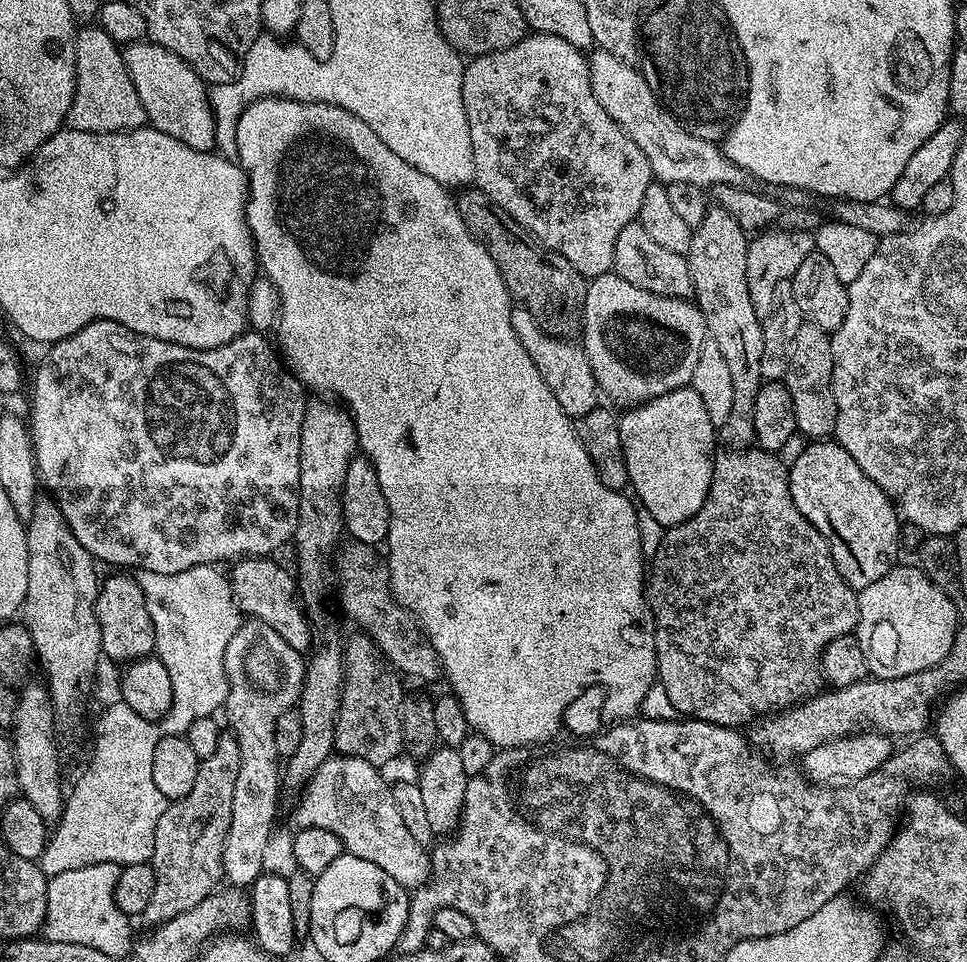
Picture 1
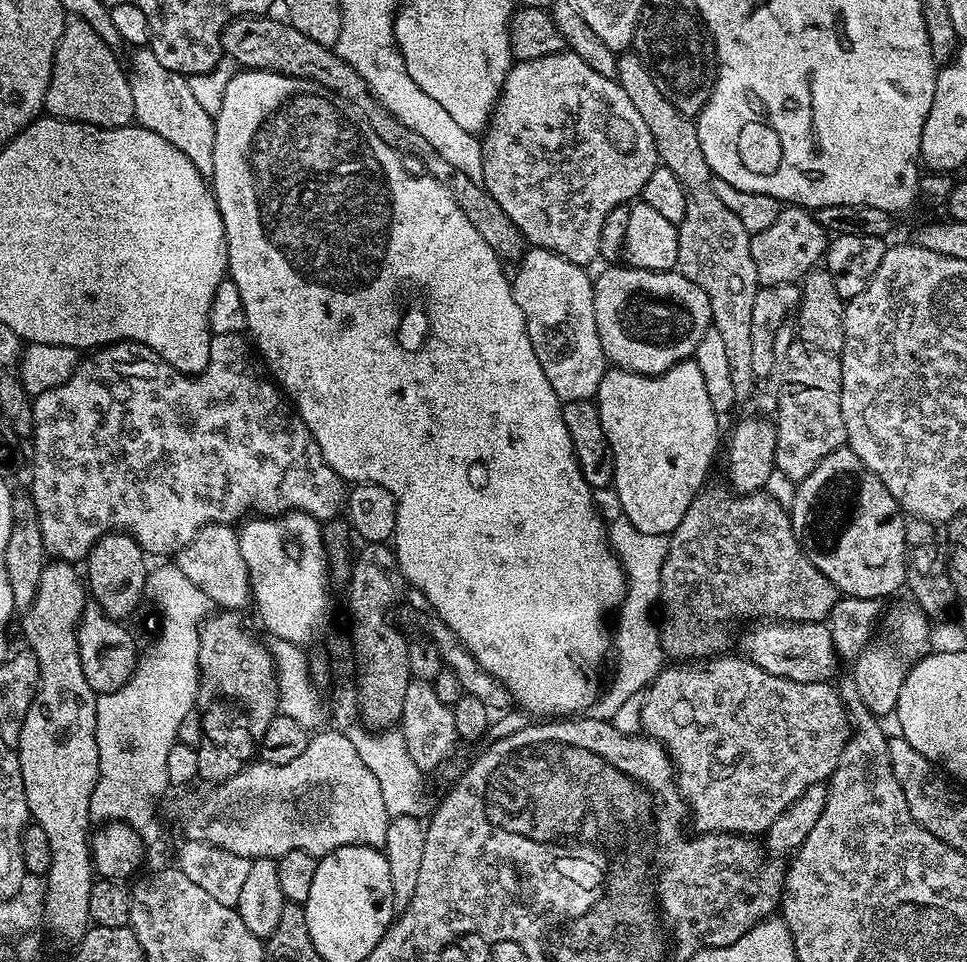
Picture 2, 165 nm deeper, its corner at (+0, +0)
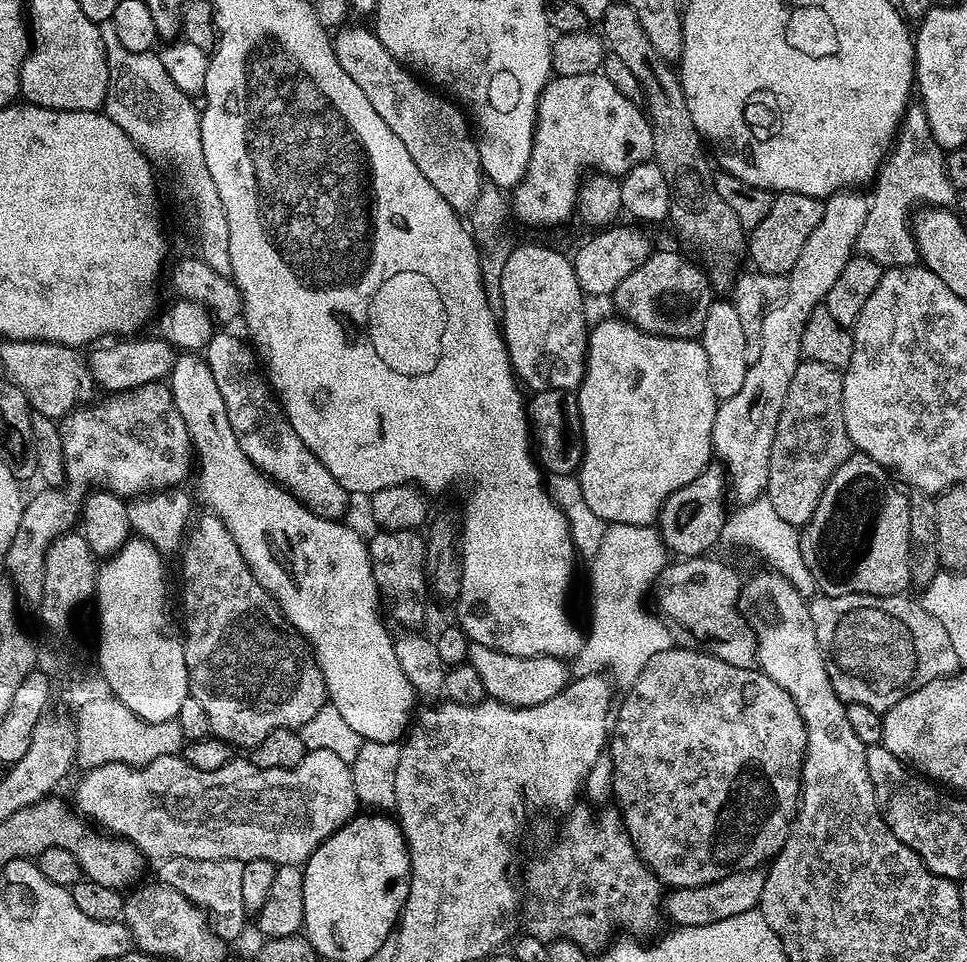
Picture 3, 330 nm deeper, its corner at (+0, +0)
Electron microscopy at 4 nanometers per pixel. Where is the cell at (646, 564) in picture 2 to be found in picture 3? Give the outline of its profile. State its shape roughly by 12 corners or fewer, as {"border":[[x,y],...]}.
{"border":[[609,525],[590,564],[576,677],[627,688],[675,645],[645,606],[659,529]]}

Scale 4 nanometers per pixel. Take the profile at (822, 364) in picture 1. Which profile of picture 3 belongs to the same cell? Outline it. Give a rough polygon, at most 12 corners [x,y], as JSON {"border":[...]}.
{"border":[[801,359],[790,382],[766,495],[807,524],[853,455],[843,375]]}

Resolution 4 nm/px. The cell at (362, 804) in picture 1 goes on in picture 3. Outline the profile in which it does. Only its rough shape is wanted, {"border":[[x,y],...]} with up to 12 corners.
{"border":[[351,763],[103,764],[75,811],[155,862],[302,866],[357,815]]}

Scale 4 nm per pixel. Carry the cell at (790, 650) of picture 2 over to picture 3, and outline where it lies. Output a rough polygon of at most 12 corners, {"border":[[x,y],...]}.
{"border":[[705,554],[669,563],[659,611],[711,656],[756,664],[742,580]]}

